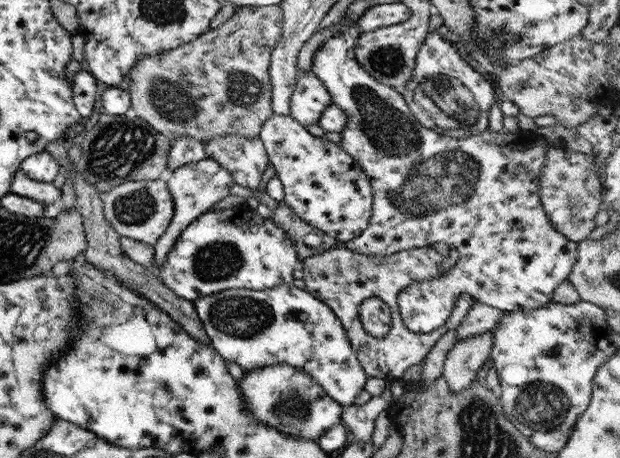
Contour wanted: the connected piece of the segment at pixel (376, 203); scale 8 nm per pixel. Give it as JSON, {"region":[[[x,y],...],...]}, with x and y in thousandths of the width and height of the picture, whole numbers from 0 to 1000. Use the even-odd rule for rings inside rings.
{"region":[[[574,46],[558,48],[550,59],[547,70],[523,87],[519,96],[510,105],[503,120],[503,142],[500,151],[506,157],[506,166],[523,183],[526,201],[532,207],[535,225],[545,234],[555,251],[558,251],[558,269],[552,288],[548,288],[547,321],[558,332],[573,354],[584,367],[587,380],[594,389],[595,406],[600,419],[600,454],[597,461],[597,480],[590,500],[584,504],[582,513],[555,531],[555,539],[561,541],[574,555],[587,555],[592,559],[623,561],[632,557],[640,548],[652,548],[676,539],[695,537],[703,526],[713,526],[721,537],[732,539],[739,548],[737,572],[724,587],[715,594],[710,605],[690,609],[687,614],[674,614],[652,627],[640,644],[639,662],[644,675],[644,690],[647,701],[655,712],[658,723],[668,727],[690,727],[710,714],[727,683],[727,675],[742,666],[750,657],[773,657],[784,666],[792,666],[811,681],[824,679],[848,679],[860,677],[869,670],[877,670],[889,657],[889,644],[894,629],[905,616],[915,609],[918,590],[926,574],[931,528],[923,528],[913,522],[905,509],[900,509],[881,476],[881,467],[874,459],[869,426],[866,419],[866,378],[871,362],[877,356],[879,332],[884,330],[873,299],[868,299],[863,288],[842,288],[839,284],[831,290],[794,288],[784,282],[777,290],[755,301],[735,303],[729,297],[716,297],[697,286],[692,279],[684,279],[682,273],[668,258],[666,247],[655,231],[652,216],[647,212],[642,197],[623,190],[590,164],[584,148],[577,144],[571,129],[569,103],[579,79],[579,63],[574,59]]]}

